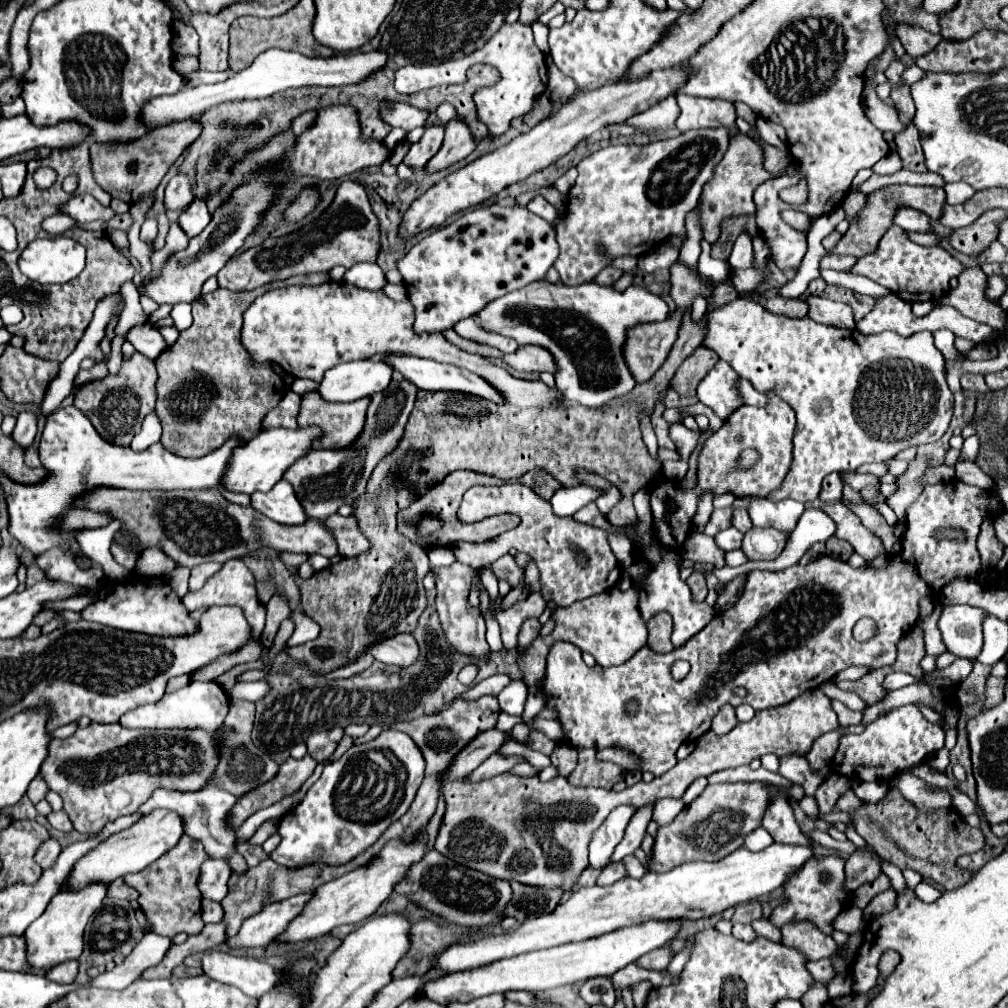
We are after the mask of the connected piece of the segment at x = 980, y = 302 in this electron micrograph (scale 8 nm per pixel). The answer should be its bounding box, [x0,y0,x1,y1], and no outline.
[941,264,1006,331]

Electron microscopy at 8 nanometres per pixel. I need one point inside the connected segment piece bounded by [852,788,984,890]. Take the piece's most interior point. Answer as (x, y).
(929, 842)

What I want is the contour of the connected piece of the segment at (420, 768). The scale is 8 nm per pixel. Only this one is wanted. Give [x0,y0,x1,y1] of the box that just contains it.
[270,730,424,868]

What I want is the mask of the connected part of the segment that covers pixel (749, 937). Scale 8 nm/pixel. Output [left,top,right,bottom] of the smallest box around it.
[732,923,757,942]

